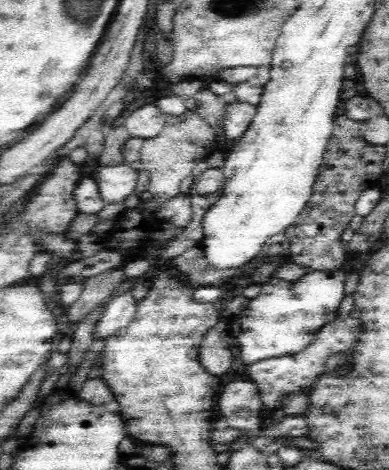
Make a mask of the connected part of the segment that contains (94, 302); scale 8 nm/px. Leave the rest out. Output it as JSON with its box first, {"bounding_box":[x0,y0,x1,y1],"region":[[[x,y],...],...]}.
{"bounding_box":[64,268,124,334],"region":[[[114,268],[110,272],[98,274],[94,278],[88,278],[84,282],[84,290],[82,296],[70,306],[68,310],[68,322],[64,324],[64,332],[72,334],[72,330],[92,314],[92,310],[104,302],[106,298],[112,296],[112,292],[120,286],[120,282],[124,282],[124,272],[120,268]]]}

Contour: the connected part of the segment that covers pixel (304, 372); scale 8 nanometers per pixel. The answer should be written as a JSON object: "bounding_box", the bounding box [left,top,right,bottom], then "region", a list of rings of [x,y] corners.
{"bounding_box":[246,316,362,414],"region":[[[352,316],[350,318],[336,318],[334,322],[328,322],[324,328],[320,328],[314,342],[310,346],[306,346],[306,350],[302,350],[300,354],[260,360],[260,362],[248,366],[246,374],[248,374],[250,382],[260,392],[264,412],[274,414],[276,410],[282,410],[286,406],[286,398],[292,398],[292,396],[304,396],[306,398],[308,392],[314,392],[318,388],[318,380],[322,376],[326,376],[326,372],[324,372],[326,358],[330,354],[336,354],[336,352],[352,354],[356,342],[358,342],[358,336],[360,336],[358,332],[362,332],[358,318],[352,318]]]}

